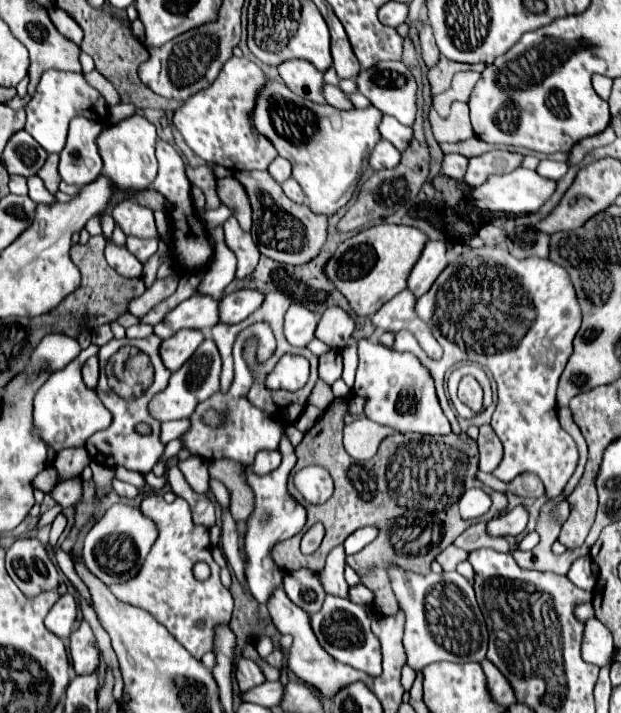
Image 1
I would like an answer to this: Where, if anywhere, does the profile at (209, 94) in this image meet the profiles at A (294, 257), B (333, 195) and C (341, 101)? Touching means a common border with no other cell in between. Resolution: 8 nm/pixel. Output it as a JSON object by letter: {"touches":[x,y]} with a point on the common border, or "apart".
{"A":{"touches":[251,170]},"B":{"touches":[254,124]},"C":"apart"}

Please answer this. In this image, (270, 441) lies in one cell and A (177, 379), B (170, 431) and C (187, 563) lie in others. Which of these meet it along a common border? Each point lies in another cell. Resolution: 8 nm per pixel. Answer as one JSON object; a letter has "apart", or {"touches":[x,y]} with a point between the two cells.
{"A":{"touches":[203,401]},"B":{"touches":[189,428]},"C":"apart"}

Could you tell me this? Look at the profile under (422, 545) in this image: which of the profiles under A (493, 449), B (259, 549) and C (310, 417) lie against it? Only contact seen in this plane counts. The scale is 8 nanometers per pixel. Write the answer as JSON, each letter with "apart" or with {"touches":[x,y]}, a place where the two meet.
{"A":{"touches":[478,454]},"B":{"touches":[273,547]},"C":{"touches":[316,422]}}

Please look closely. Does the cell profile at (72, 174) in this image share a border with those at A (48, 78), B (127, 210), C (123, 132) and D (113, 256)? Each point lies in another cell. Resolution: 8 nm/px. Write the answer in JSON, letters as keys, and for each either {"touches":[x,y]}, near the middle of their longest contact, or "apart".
{"A":{"touches":[69,123]},"B":"apart","C":{"touches":[98,151]},"D":"apart"}

